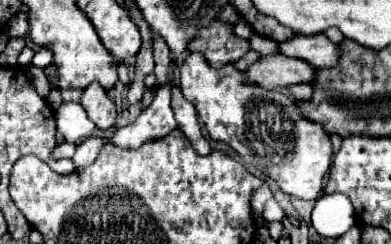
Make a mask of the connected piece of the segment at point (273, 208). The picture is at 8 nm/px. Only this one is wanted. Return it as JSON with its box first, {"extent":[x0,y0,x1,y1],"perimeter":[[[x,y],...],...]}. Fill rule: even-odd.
{"extent":[264,199,284,221],"perimeter":[[[268,199],[266,205],[264,205],[264,219],[268,221],[282,221],[284,213],[280,209],[280,205],[274,201],[274,199]]]}

